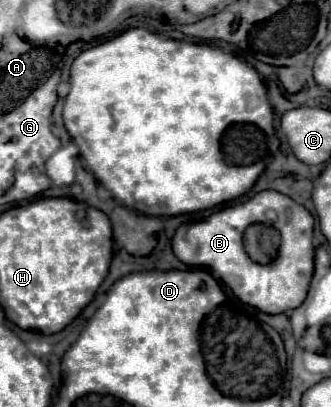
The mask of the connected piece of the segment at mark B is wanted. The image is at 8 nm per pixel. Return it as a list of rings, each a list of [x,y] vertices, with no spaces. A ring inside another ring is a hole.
[[[264,190],[246,202],[228,206],[203,220],[181,225],[172,238],[172,248],[178,260],[182,260],[186,266],[210,268],[240,302],[266,314],[282,314],[298,308],[306,298],[314,272],[312,228],[314,218],[304,206],[286,194]],[[253,223],[266,223],[280,231],[282,239],[278,256],[268,266],[252,262],[244,252],[242,236]]]

